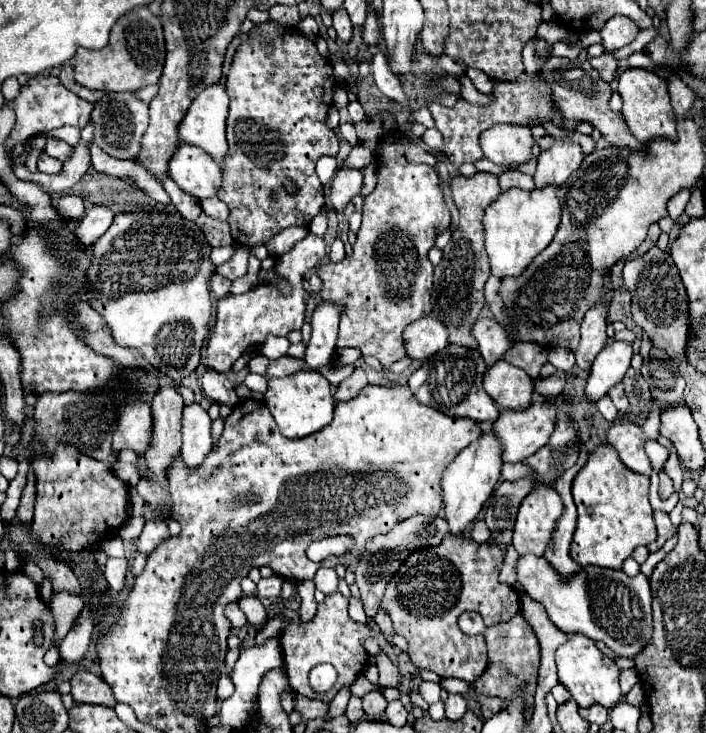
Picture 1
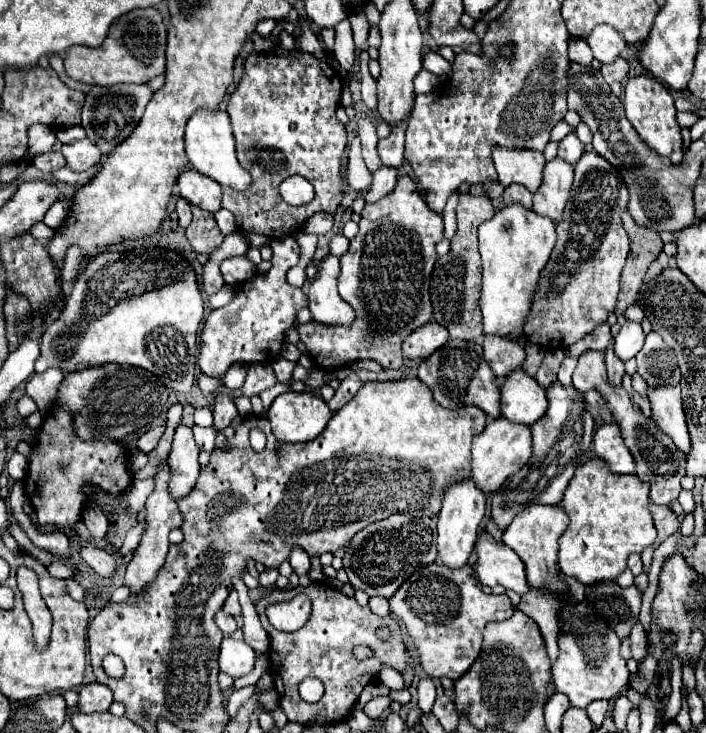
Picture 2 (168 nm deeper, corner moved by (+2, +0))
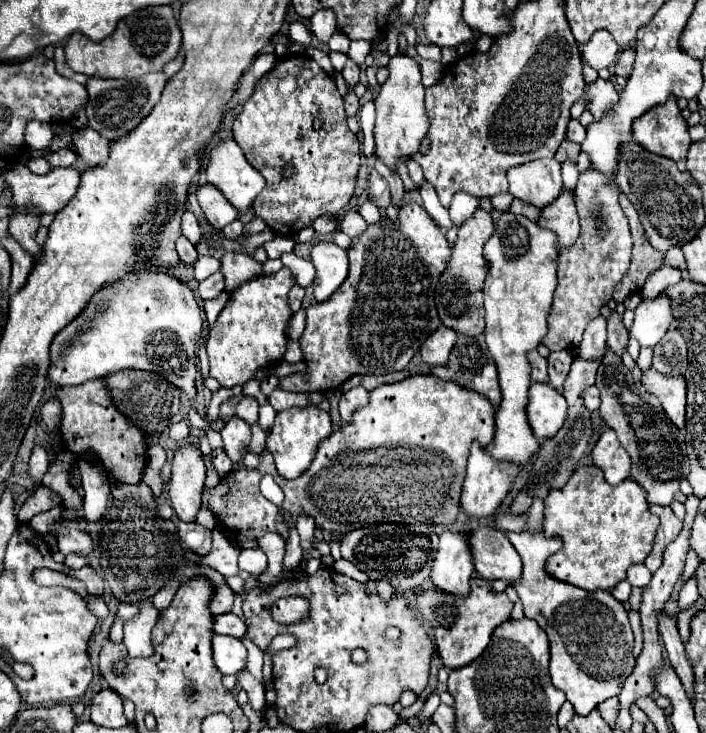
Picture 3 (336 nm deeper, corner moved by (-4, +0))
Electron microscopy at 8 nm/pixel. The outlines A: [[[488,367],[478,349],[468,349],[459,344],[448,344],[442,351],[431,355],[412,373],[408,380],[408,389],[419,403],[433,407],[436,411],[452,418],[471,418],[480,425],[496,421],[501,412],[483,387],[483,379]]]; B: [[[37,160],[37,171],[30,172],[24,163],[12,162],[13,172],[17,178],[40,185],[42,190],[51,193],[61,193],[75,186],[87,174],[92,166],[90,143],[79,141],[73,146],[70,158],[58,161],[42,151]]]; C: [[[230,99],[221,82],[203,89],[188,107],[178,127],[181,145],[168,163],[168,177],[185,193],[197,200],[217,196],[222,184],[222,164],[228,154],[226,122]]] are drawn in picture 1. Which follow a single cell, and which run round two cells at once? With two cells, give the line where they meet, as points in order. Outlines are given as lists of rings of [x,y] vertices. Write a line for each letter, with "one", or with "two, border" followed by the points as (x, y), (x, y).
A: one
B: two, border (62, 161), (61, 169), (54, 174), (38, 170)
C: two, border (181, 144), (186, 143), (198, 146), (221, 166)

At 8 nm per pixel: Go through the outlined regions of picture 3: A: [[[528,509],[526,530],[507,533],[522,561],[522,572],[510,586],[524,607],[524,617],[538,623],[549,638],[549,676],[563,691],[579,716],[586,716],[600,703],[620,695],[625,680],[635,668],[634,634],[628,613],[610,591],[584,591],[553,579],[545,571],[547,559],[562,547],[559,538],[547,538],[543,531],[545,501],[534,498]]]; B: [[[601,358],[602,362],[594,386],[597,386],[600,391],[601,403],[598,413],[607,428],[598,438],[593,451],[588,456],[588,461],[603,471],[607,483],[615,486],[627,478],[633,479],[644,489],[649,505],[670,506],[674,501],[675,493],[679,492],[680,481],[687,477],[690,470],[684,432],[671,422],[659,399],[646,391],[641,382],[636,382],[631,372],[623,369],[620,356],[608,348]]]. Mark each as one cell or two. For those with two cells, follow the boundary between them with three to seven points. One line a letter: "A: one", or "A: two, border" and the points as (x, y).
A: one
B: two, border (607, 427), (614, 432), (628, 454), (630, 459), (629, 477)

